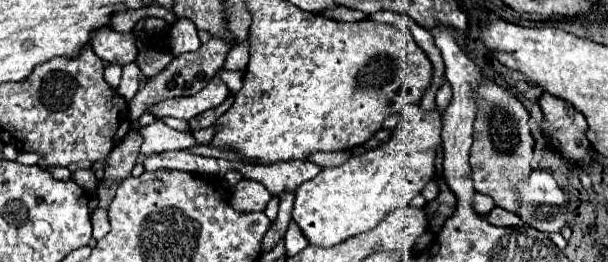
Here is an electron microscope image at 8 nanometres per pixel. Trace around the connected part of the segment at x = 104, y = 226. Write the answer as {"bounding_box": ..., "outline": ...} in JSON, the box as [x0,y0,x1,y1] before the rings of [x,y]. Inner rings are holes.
{"bounding_box":[91,207,109,239],"outline":[[[97,207],[97,211],[91,215],[91,223],[93,223],[93,239],[101,239],[109,233],[107,211],[103,211],[101,207]]]}

